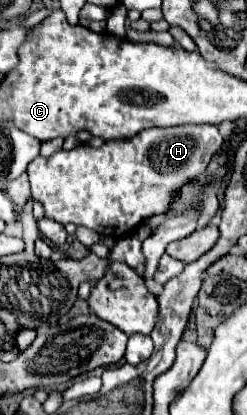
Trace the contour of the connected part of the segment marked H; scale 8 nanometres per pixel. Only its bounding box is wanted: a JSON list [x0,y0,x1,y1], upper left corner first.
[28,126,222,238]

